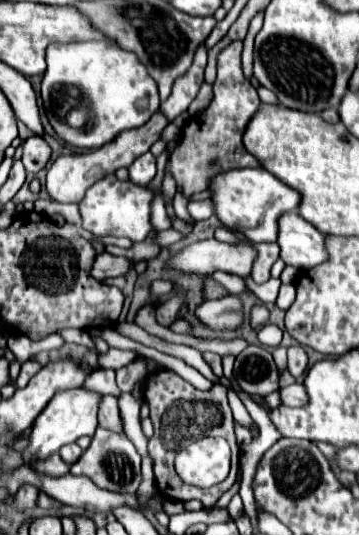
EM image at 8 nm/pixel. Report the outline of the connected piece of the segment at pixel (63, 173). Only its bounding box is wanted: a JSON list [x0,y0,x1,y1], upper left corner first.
[47,115,165,203]

